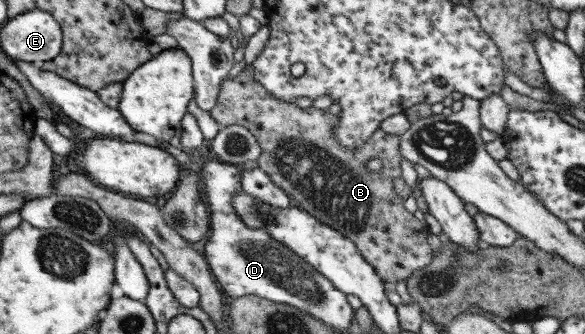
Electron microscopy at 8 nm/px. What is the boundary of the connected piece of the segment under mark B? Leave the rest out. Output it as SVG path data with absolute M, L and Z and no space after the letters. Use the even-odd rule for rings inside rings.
M251 65L245 69L243 67L234 77L221 80L214 106L208 112L220 127L238 125L249 130L260 145L261 153L255 160L258 168L267 174L278 188L296 200L296 208L305 210L322 224L341 232L351 240L385 285L404 280L411 272L418 271L431 261L434 252L426 242L429 234L426 223L416 220L412 213L402 207L403 198L393 187L393 181L400 177L399 136L378 128L366 139L363 146L353 150L344 148L333 137L333 128L338 124L337 115L332 115L327 110L314 109L312 106L300 109L295 103L276 101L276 97L268 95L262 85L253 79ZM370 159L380 161L381 169L376 172L368 171L366 164Z

